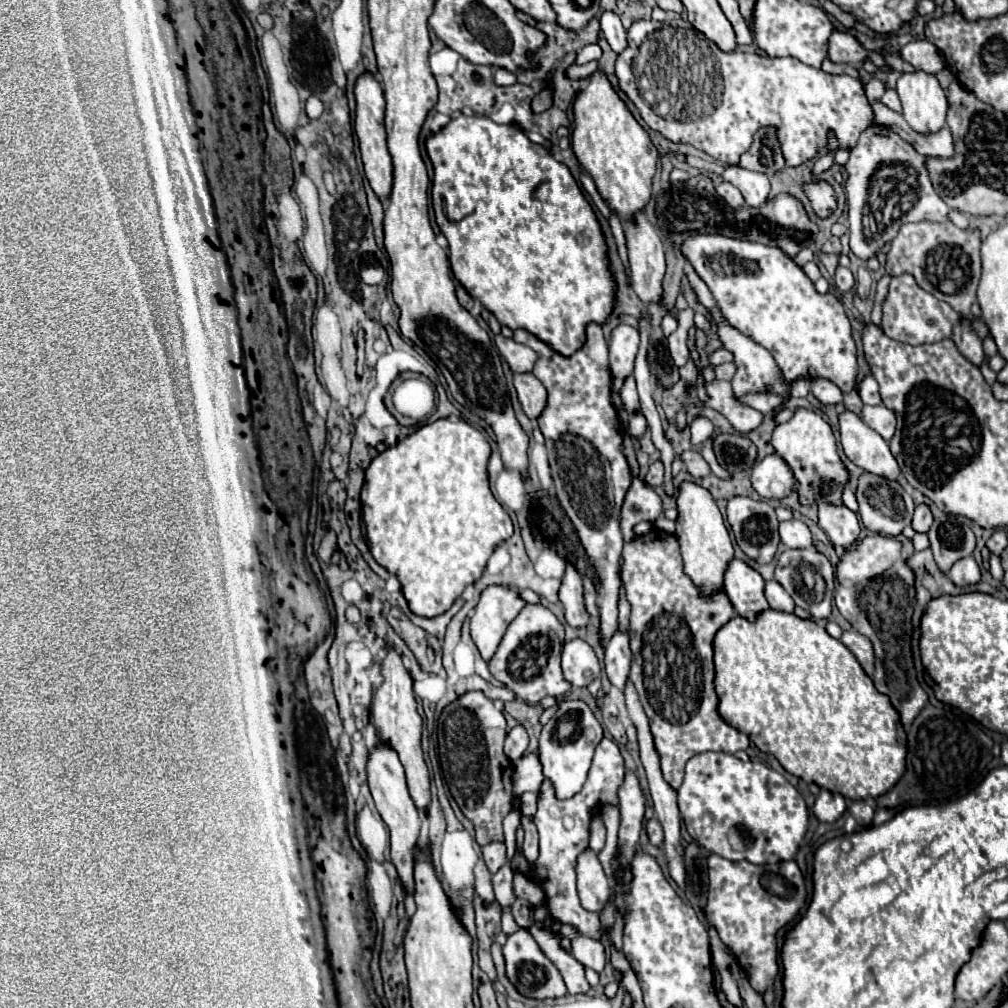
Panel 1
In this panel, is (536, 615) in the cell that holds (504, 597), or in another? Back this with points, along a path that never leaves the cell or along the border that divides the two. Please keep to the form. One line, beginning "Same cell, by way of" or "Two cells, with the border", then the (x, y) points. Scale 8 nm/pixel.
Two cells, with the border (488, 661), (495, 655), (509, 624), (527, 604)

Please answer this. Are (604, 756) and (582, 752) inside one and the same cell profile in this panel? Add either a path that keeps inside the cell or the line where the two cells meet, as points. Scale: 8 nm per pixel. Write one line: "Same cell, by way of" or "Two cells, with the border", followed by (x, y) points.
Two cells, with the border (544, 779), (551, 780), (557, 798), (564, 800), (575, 796), (585, 785), (590, 767), (592, 766), (594, 749), (606, 735)

